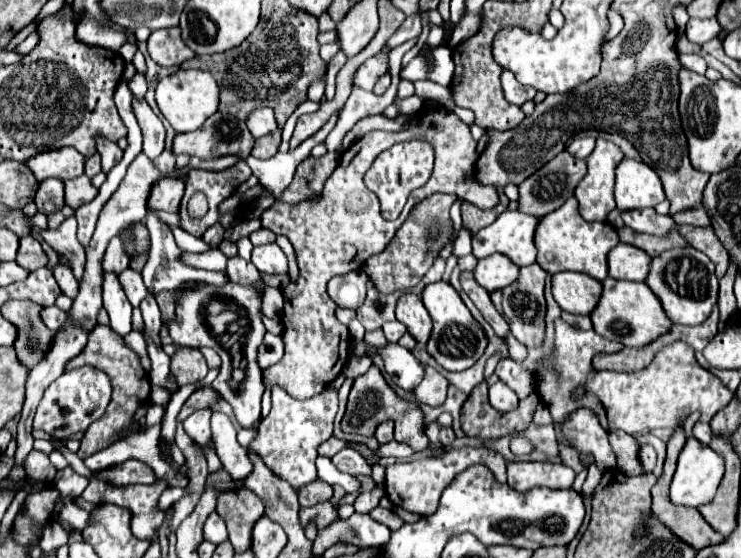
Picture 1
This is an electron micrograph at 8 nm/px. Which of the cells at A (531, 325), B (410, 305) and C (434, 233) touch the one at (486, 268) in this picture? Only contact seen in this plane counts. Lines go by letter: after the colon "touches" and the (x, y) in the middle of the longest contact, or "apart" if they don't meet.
A: touches (509, 284)
B: apart
C: apart

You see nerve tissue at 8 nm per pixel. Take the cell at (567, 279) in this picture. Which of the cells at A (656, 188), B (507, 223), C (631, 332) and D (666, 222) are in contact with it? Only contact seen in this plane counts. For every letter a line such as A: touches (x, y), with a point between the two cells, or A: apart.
A: apart
B: apart
C: touches (598, 299)
D: apart

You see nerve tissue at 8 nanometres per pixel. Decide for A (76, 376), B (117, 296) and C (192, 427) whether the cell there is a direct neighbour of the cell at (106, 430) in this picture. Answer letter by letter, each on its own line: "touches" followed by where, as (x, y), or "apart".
A: touches (111, 388)
B: touches (114, 331)
C: apart

